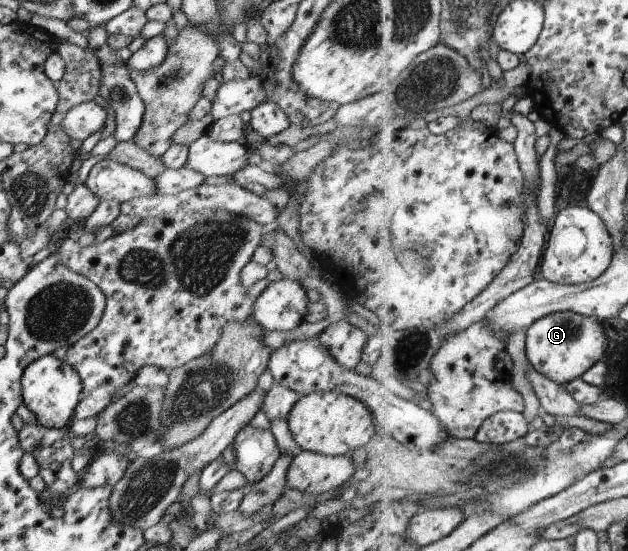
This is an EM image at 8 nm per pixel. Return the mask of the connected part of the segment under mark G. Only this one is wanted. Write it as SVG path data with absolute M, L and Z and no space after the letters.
M569 310L539 318L525 335L525 354L531 367L564 385L583 377L585 371L589 371L597 361L604 361L605 351L609 347L601 322Z

